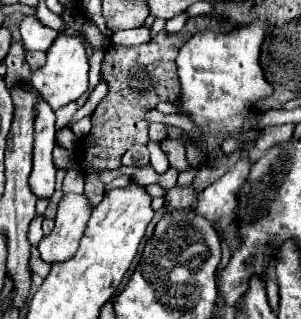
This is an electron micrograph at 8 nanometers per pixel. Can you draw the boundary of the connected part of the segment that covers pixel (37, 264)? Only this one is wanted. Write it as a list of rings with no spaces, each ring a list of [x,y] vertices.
[[[37,246],[31,247],[29,263],[33,274],[37,274],[41,276],[43,279],[45,279],[48,276],[51,269],[51,265],[42,261]]]

